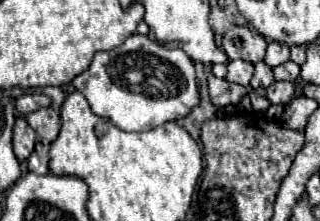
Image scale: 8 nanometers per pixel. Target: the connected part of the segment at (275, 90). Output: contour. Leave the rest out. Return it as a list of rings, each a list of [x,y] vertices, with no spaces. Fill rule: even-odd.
[[[275,81],[273,85],[267,87],[267,99],[273,105],[279,105],[279,103],[287,105],[293,99],[293,93],[295,93],[295,87],[289,81]]]

